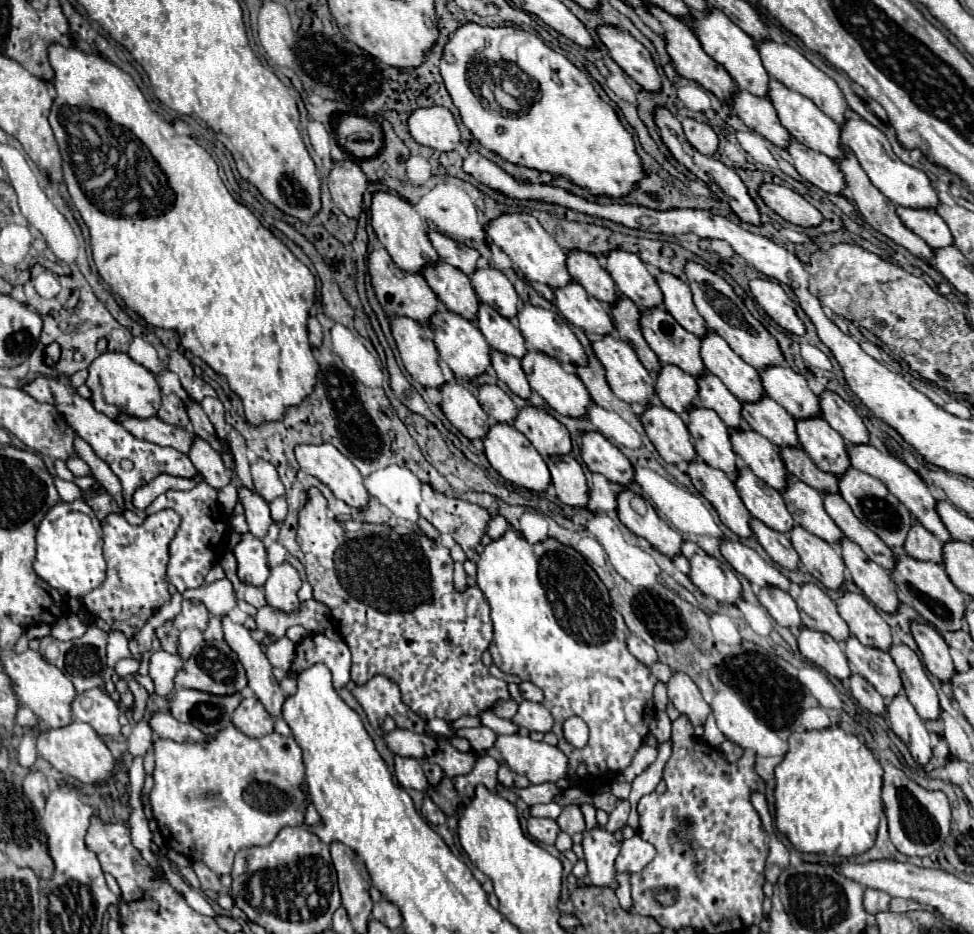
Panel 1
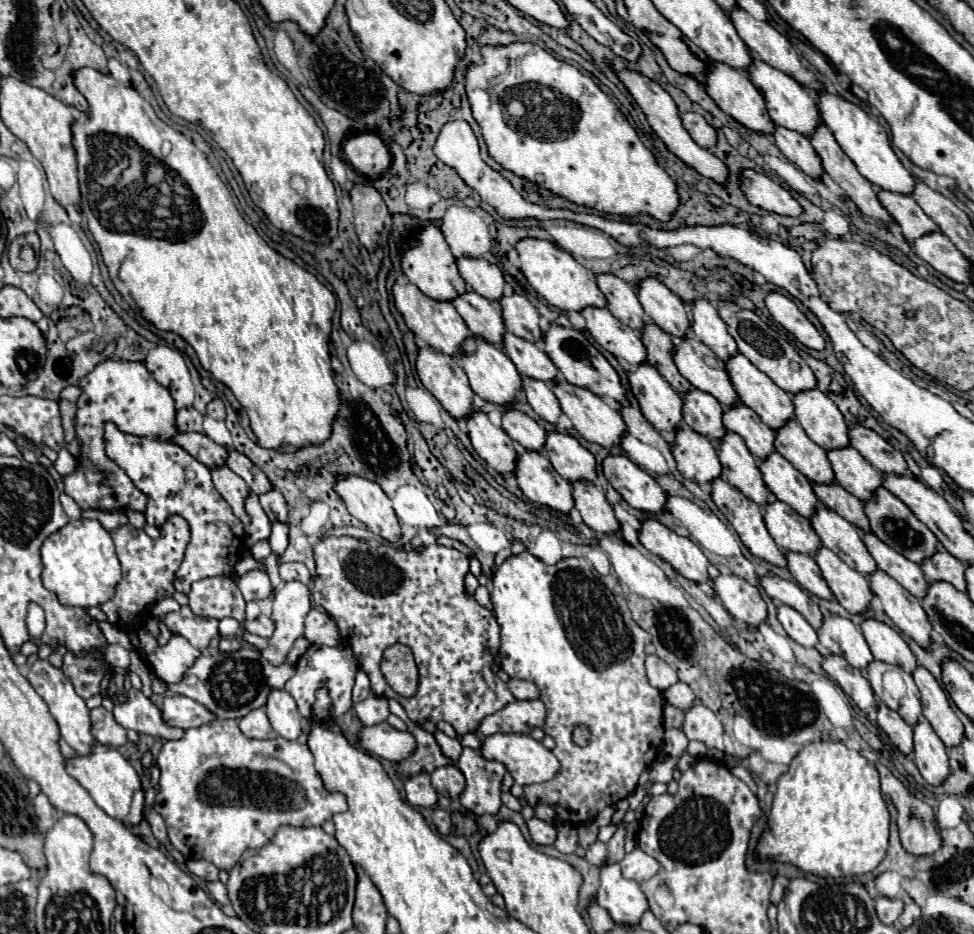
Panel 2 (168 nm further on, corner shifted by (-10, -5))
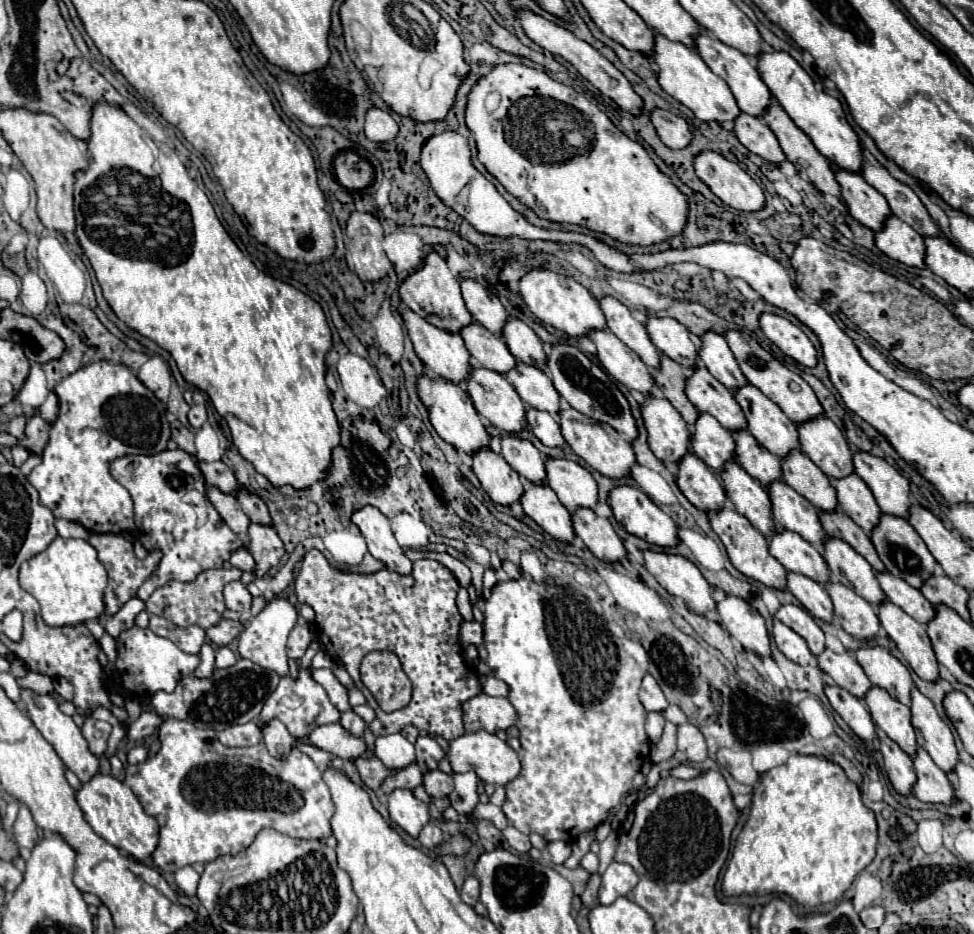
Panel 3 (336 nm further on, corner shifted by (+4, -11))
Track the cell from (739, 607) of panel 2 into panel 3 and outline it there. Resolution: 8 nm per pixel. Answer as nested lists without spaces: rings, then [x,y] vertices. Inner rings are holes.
[[[726,595],[716,611],[732,637],[736,637],[744,649],[750,649],[758,655],[770,655],[770,637],[764,625],[762,615],[742,597]]]

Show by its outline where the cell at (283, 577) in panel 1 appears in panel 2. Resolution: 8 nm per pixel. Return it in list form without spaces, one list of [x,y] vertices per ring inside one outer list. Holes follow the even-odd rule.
[[[288,581],[272,599],[274,609],[270,619],[274,621],[274,633],[262,655],[270,663],[284,663],[294,641],[304,635],[304,619],[312,609],[310,591],[300,581]]]

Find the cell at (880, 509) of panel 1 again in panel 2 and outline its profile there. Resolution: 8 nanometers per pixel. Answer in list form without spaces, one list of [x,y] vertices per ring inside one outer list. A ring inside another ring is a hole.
[[[880,487],[876,491],[876,497],[866,503],[866,515],[870,519],[872,533],[880,541],[884,541],[888,547],[892,547],[894,551],[904,555],[906,559],[920,565],[924,559],[932,557],[938,551],[938,537],[920,519],[916,519],[916,515],[896,495],[892,495],[888,489]]]

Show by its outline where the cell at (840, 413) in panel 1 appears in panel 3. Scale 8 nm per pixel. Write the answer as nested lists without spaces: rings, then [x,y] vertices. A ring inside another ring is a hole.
[[[858,451],[854,453],[854,471],[862,477],[862,481],[870,487],[870,491],[876,497],[876,503],[884,513],[908,517],[910,507],[910,483],[906,477],[902,477],[892,465],[888,465],[884,459],[874,457],[870,453]]]

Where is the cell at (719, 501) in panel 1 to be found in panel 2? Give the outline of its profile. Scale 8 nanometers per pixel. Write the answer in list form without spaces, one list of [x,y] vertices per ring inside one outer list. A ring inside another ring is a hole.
[[[716,479],[712,481],[712,501],[716,503],[716,507],[724,513],[724,517],[730,521],[730,525],[734,527],[734,531],[740,535],[742,543],[746,545],[746,549],[754,555],[754,557],[760,557],[776,567],[786,567],[786,557],[784,553],[778,549],[778,545],[774,543],[774,539],[770,537],[766,525],[764,525],[764,515],[762,515],[762,509],[752,503],[750,499],[746,499],[738,489],[730,487],[724,479]]]

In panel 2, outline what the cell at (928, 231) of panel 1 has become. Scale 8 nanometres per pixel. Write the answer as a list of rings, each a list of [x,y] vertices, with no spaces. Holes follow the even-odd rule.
[[[878,189],[876,197],[878,197],[880,205],[900,225],[902,235],[908,242],[910,239],[918,239],[920,235],[926,235],[928,231],[938,231],[936,223],[932,223],[932,219],[928,219],[928,215],[924,215],[924,211],[920,211],[918,203],[910,195]]]

